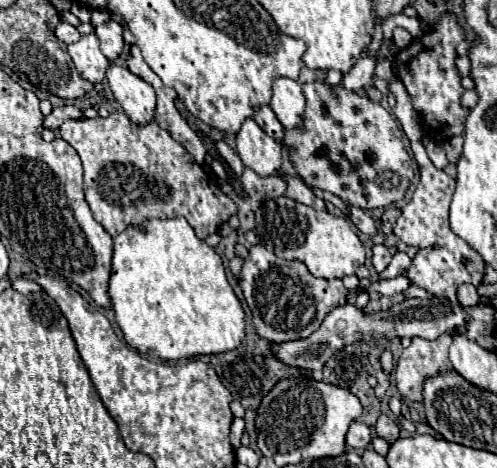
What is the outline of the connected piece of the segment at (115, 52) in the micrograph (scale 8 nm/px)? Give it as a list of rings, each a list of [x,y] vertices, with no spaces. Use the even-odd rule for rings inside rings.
[[[110,19],[108,23],[96,27],[96,37],[100,39],[102,53],[104,53],[110,61],[118,59],[118,55],[122,53],[122,45],[124,45],[124,39],[122,39],[122,27],[120,27],[116,21]]]

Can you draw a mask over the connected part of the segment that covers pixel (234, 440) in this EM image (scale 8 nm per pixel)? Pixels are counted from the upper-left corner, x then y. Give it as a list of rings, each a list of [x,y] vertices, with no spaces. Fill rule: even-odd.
[[[234,419],[232,423],[232,429],[230,429],[230,443],[234,449],[240,447],[240,439],[242,439],[242,433],[244,433],[244,421],[242,419]]]

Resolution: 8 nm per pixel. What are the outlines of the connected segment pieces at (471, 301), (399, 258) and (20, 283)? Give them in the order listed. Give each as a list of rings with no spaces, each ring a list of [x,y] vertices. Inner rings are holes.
[[[462,285],[462,287],[458,289],[458,301],[460,301],[464,307],[476,305],[476,301],[478,301],[476,287],[474,287],[474,285]]]
[[[398,251],[398,253],[392,257],[392,261],[390,261],[390,265],[386,267],[386,271],[380,273],[380,277],[382,277],[382,279],[394,279],[394,277],[398,277],[398,275],[404,275],[410,267],[412,267],[412,259],[410,259],[406,253],[400,253],[400,251]]]
[[[17,278],[13,281],[12,287],[23,295],[41,291],[42,288],[34,281],[26,280],[24,278]]]

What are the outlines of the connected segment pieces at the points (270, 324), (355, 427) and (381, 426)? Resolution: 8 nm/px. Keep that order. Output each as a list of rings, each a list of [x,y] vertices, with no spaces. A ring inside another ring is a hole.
[[[252,245],[250,255],[242,265],[238,279],[246,303],[254,317],[254,327],[260,337],[282,343],[310,337],[324,321],[324,317],[346,303],[346,287],[342,279],[318,279],[300,261],[284,261],[266,251],[264,245]]]
[[[354,421],[348,429],[348,435],[346,435],[346,445],[350,449],[358,449],[358,451],[364,451],[370,443],[370,427],[366,427],[364,423],[358,423]]]
[[[380,415],[380,417],[378,417],[378,423],[374,425],[374,431],[376,431],[378,437],[386,439],[388,443],[394,443],[394,441],[398,439],[398,435],[400,435],[398,425],[396,425],[390,417],[386,417],[386,415]]]

